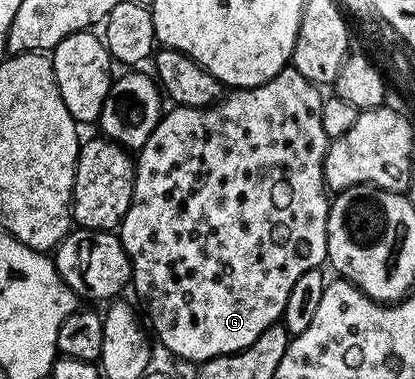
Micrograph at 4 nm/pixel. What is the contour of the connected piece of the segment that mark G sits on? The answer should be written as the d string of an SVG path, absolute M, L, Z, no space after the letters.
M286 67L282 71L278 71L278 75L274 75L274 79L270 79L266 83L262 83L258 87L250 87L249 89L232 89L225 92L220 100L212 105L202 107L182 107L181 105L169 108L161 116L158 127L154 127L154 131L150 135L150 139L146 139L146 143L138 151L136 162L136 182L134 183L134 195L130 207L126 211L126 215L122 219L118 236L122 247L128 256L128 262L132 264L131 288L136 288L136 293L140 296L140 301L144 304L144 309L148 312L148 317L152 320L151 332L156 332L160 336L160 341L173 353L176 357L181 357L184 361L196 361L195 363L203 363L214 359L215 357L228 357L232 353L241 353L246 347L250 347L258 339L258 335L262 335L262 331L266 331L274 324L277 324L284 316L284 308L286 307L286 299L290 299L290 291L294 291L294 283L298 283L298 279L302 279L302 275L306 275L306 271L311 269L320 269L328 260L328 207L330 204L330 190L324 184L324 160L326 159L326 151L330 144L330 138L326 135L326 130L322 128L322 103L325 94L314 83L310 83L310 79L306 79L303 75L298 75L298 71L291 67Z

